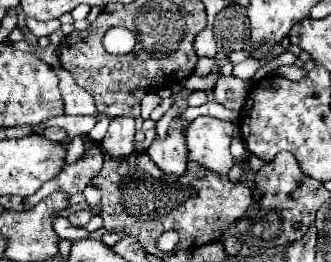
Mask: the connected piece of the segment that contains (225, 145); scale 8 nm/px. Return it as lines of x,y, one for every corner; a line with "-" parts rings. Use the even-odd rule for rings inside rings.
198,116
186,128
186,146
190,160
218,174
226,174
232,166
232,132
232,122
224,122
212,116

